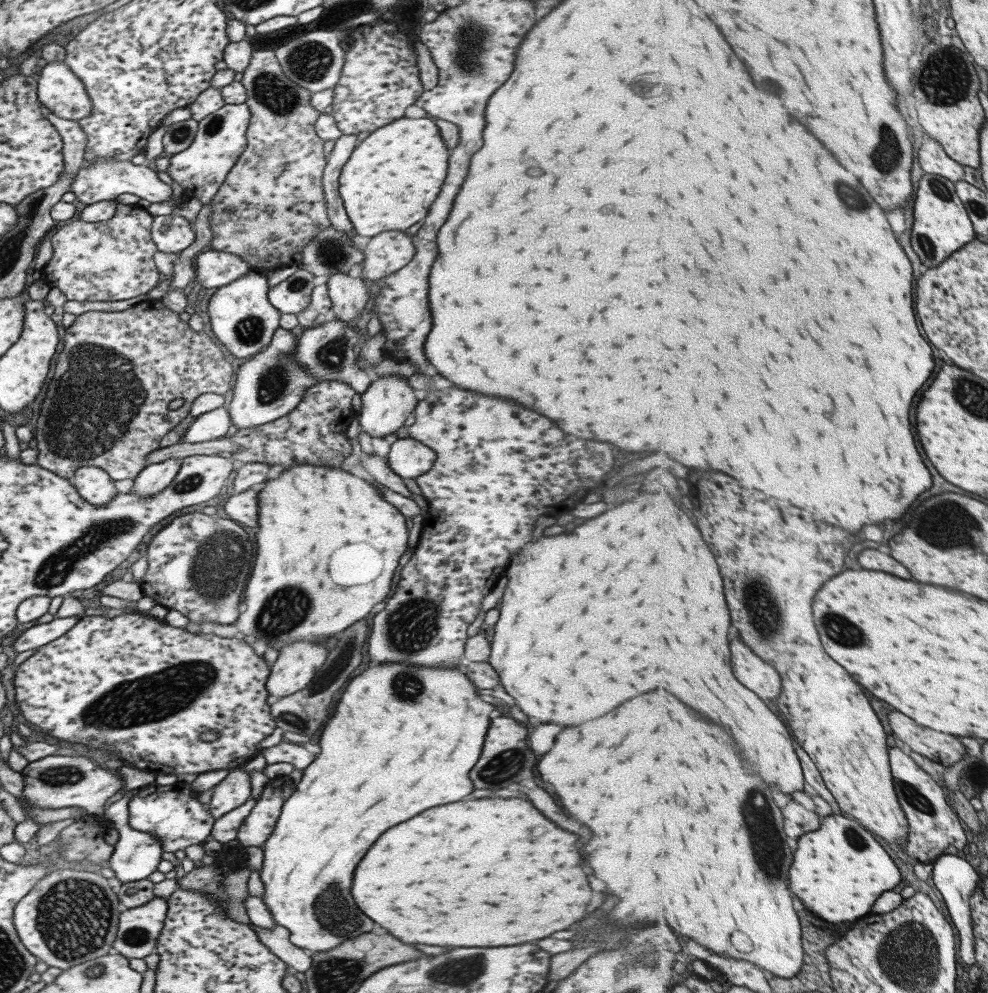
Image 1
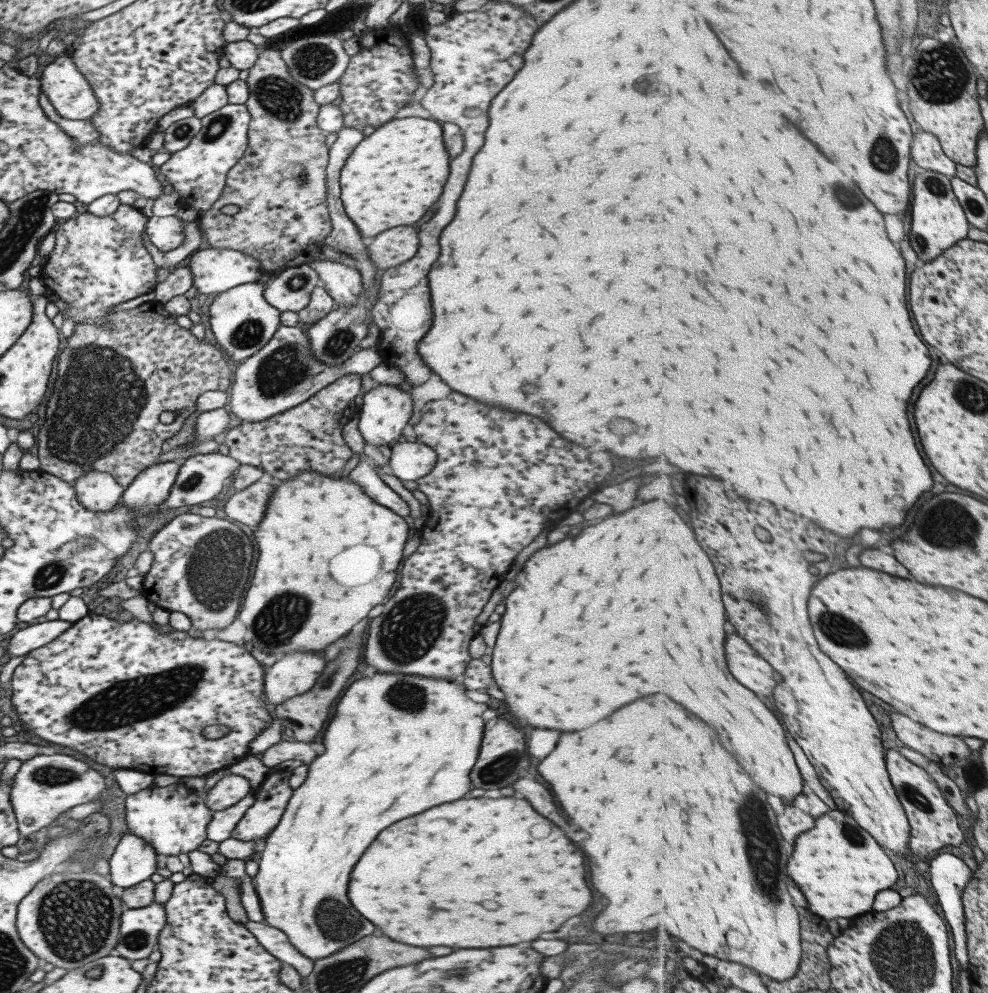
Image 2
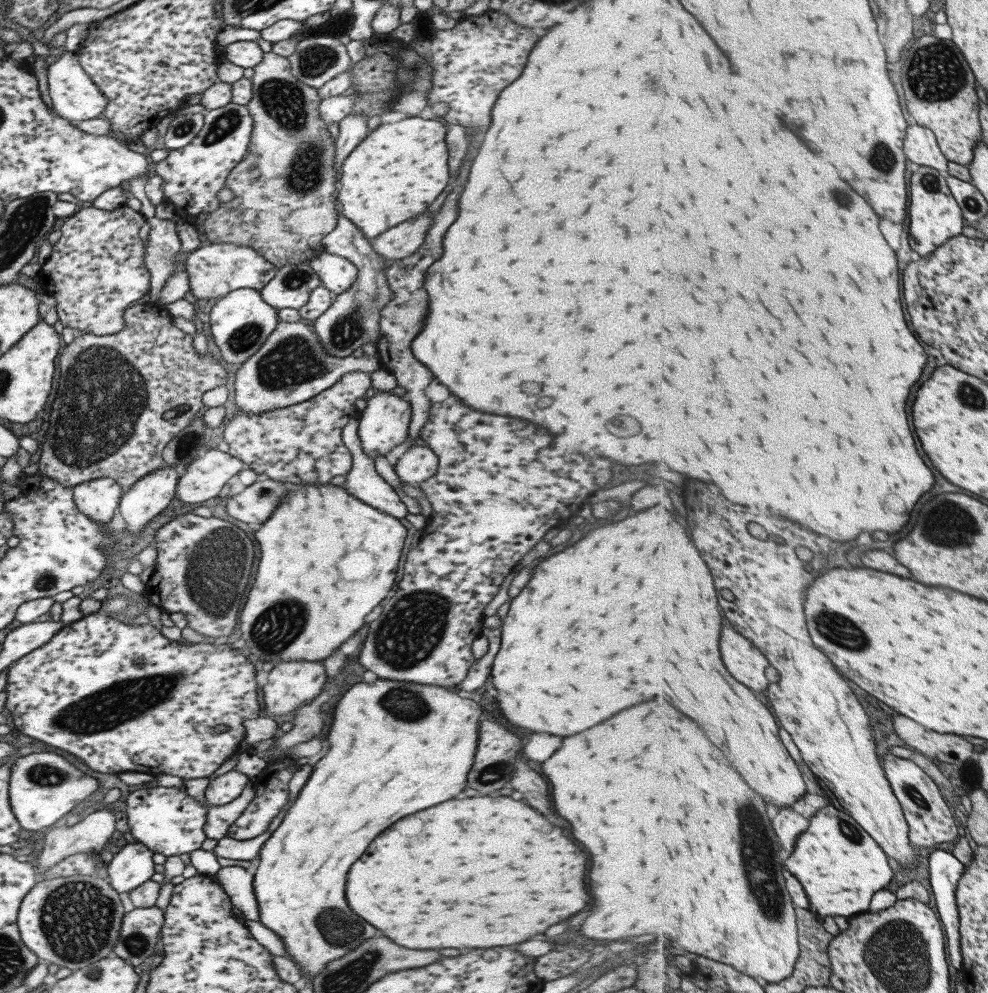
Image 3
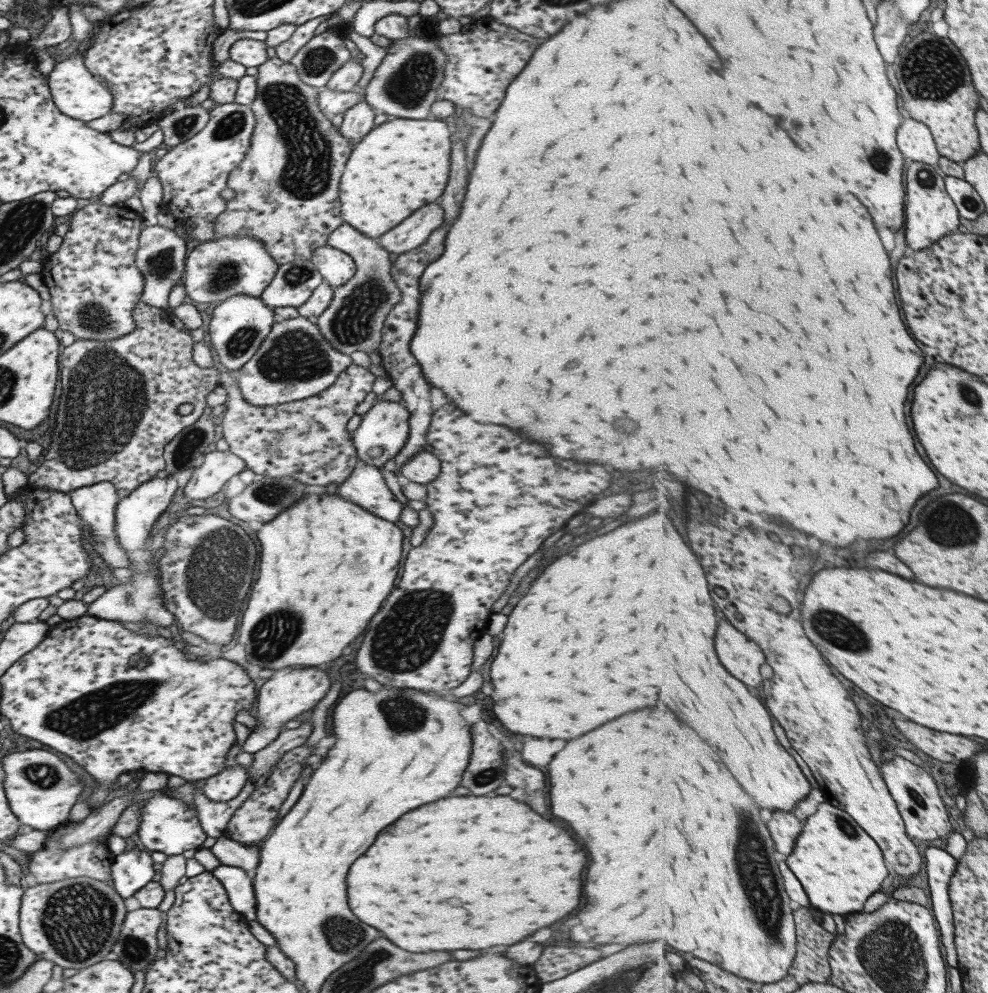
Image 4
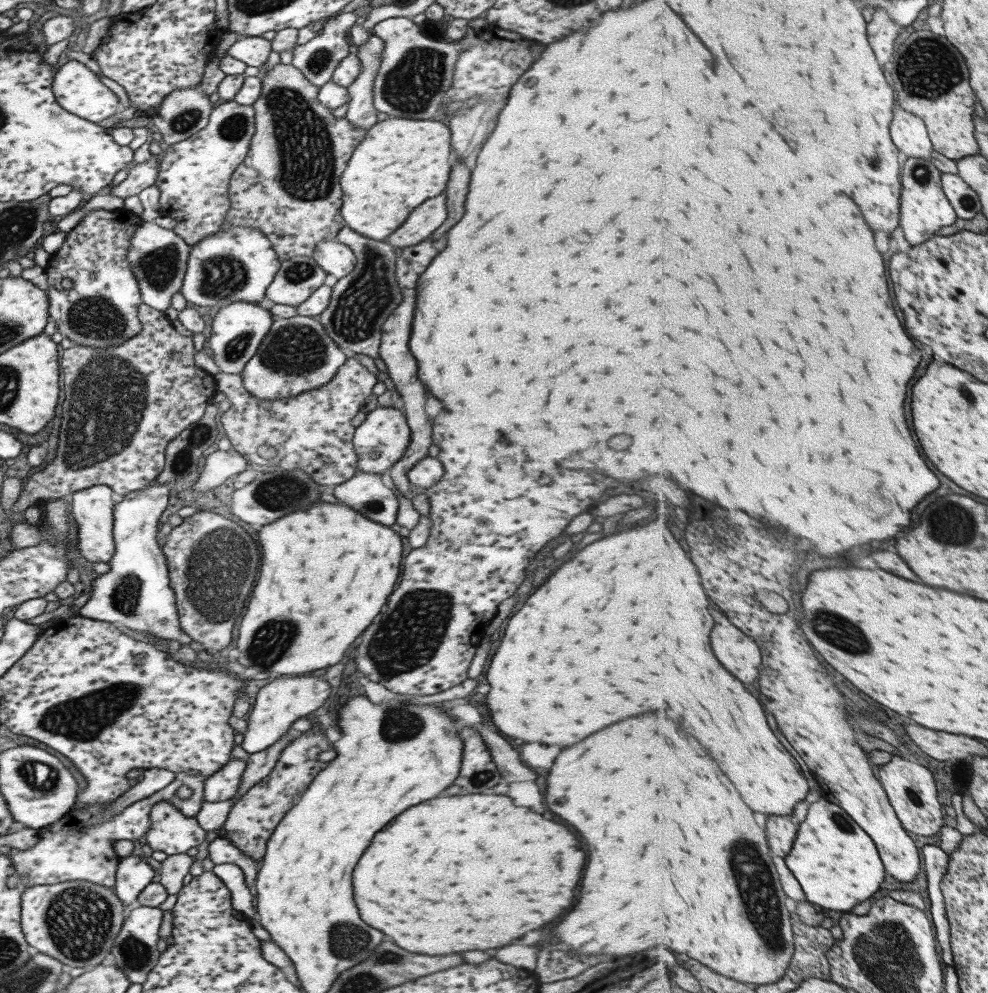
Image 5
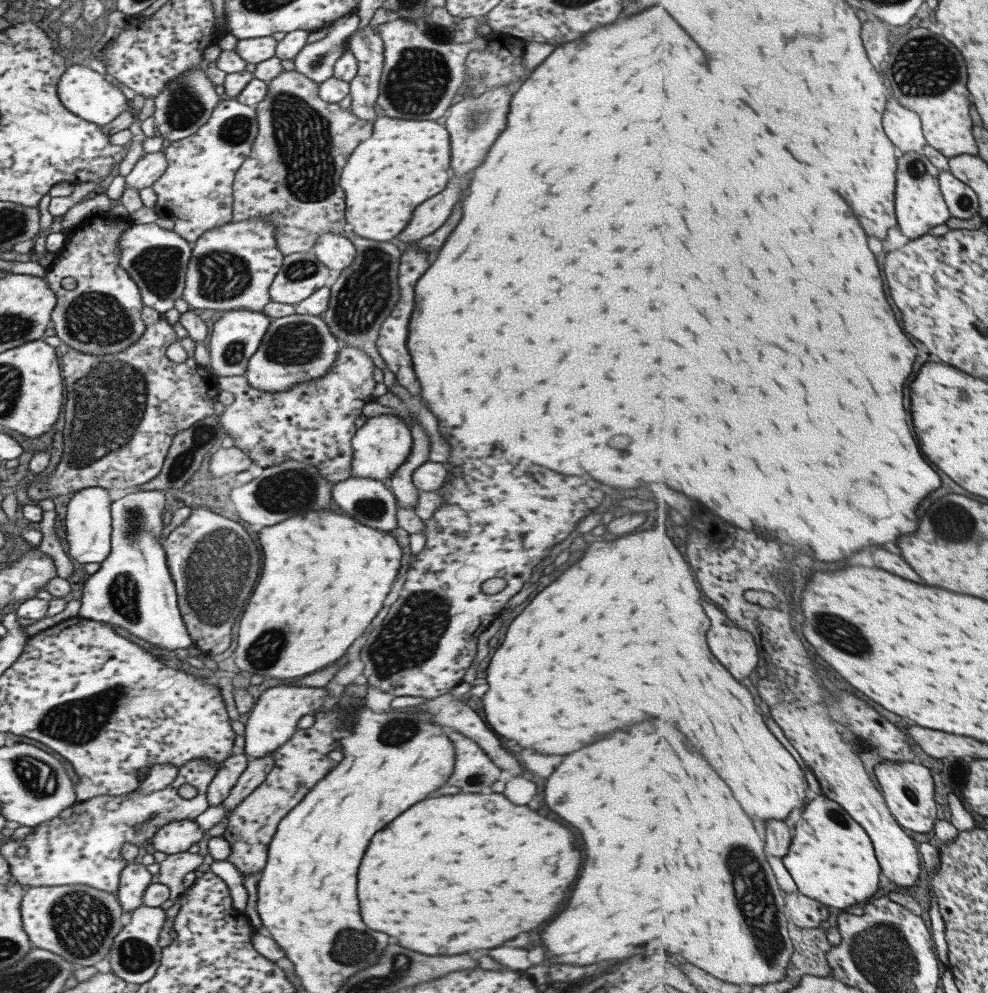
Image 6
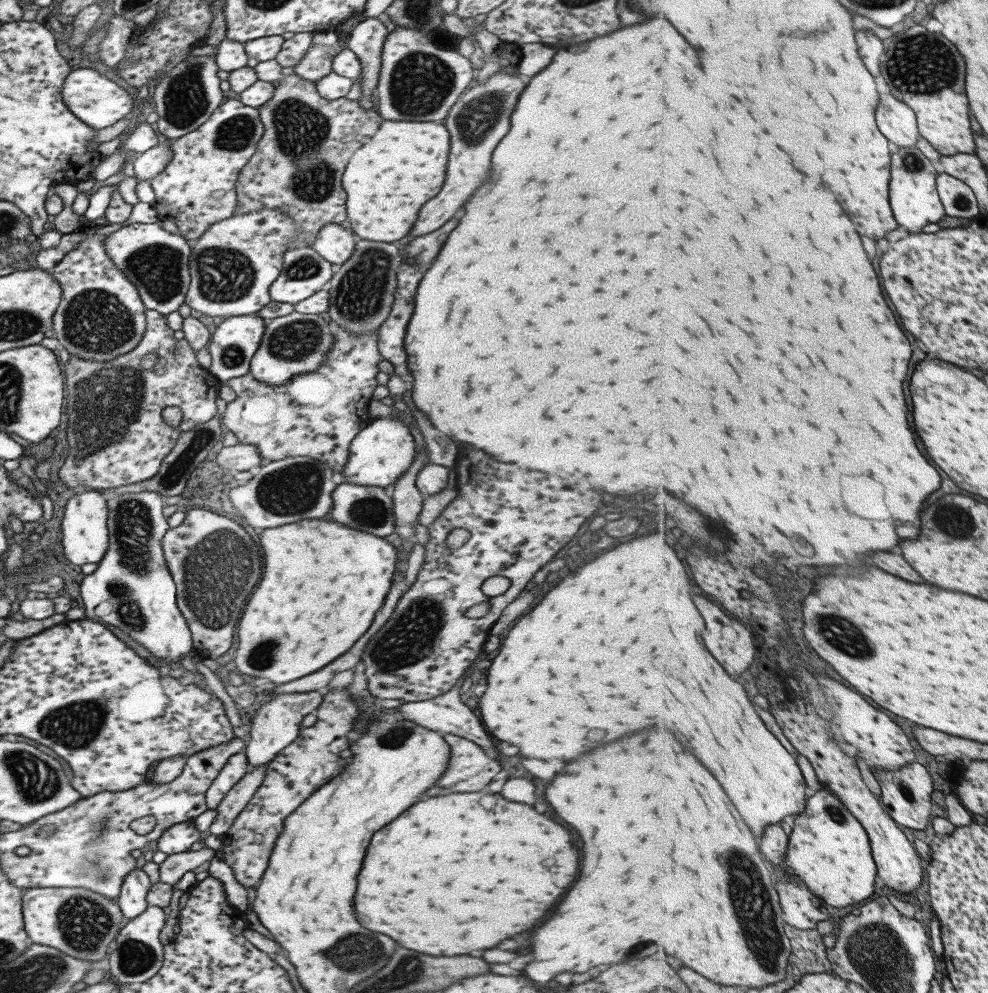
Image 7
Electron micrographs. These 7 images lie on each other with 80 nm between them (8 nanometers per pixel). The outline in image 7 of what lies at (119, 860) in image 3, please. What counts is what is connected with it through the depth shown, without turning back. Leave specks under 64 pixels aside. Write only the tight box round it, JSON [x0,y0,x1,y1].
[115,868,150,918]

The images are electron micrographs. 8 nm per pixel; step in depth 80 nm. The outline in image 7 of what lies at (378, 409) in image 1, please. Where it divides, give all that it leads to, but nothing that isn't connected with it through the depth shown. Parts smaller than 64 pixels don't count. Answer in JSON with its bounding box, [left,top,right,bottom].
[337,417,416,489]

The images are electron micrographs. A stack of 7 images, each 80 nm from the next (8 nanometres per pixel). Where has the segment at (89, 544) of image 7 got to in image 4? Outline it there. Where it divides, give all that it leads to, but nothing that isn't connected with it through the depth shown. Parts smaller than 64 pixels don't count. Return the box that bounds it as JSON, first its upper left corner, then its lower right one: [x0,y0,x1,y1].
[67,481,133,568]

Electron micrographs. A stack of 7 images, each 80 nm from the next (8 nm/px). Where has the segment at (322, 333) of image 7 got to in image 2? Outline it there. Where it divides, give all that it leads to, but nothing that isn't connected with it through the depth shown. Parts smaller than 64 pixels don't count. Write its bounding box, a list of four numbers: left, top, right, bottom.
[229,325,381,422]

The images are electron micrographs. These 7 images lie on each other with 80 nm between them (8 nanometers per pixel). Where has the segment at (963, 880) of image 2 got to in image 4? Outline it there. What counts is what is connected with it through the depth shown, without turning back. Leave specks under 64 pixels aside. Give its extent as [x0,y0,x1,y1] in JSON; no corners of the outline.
[925,847,959,967]

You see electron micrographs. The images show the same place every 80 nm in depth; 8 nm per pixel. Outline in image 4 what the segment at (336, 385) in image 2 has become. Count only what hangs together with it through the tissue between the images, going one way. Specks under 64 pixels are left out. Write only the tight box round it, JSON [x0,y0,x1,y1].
[218,363,374,486]

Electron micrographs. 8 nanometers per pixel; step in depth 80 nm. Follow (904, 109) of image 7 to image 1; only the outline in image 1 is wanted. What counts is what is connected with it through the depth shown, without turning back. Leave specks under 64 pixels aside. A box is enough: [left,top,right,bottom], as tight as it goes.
[918,136,965,183]

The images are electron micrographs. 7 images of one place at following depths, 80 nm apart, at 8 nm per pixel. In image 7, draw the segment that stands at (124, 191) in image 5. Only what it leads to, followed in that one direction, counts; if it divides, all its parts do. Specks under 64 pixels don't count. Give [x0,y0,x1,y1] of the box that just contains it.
[133,140,173,183]

